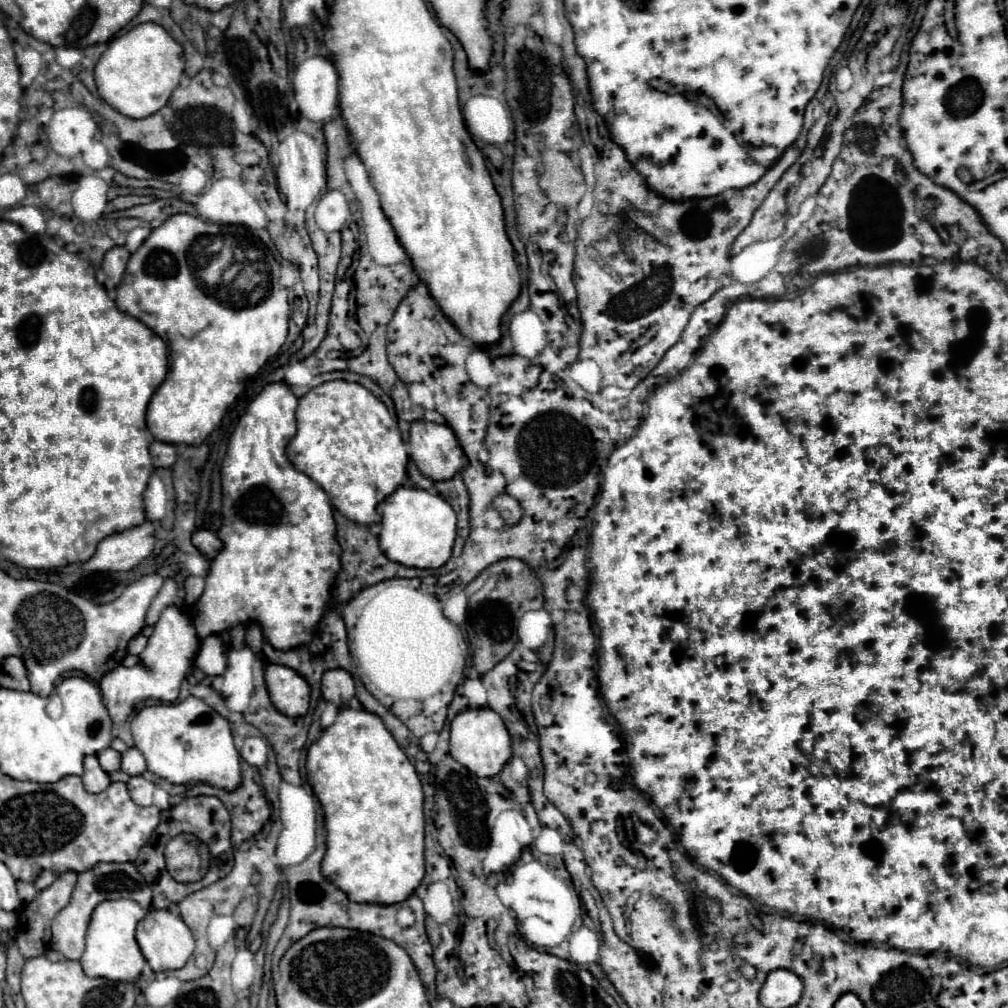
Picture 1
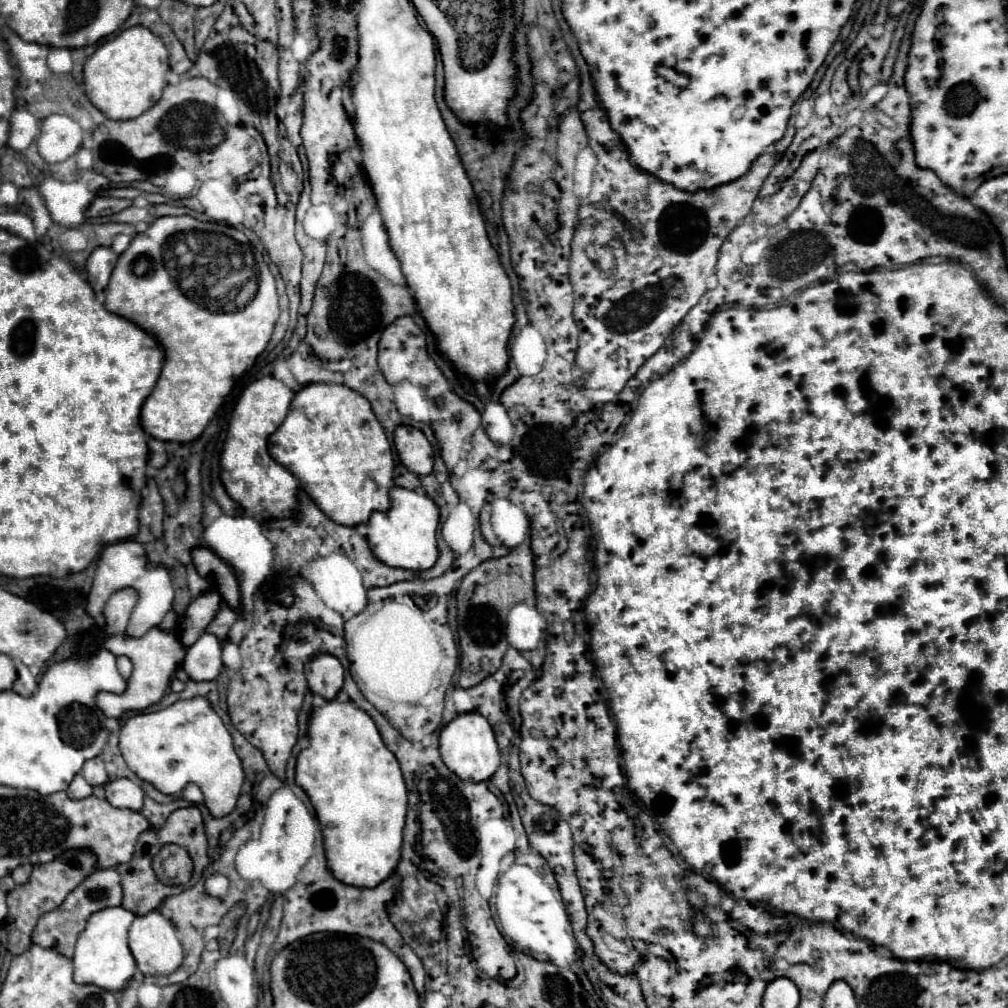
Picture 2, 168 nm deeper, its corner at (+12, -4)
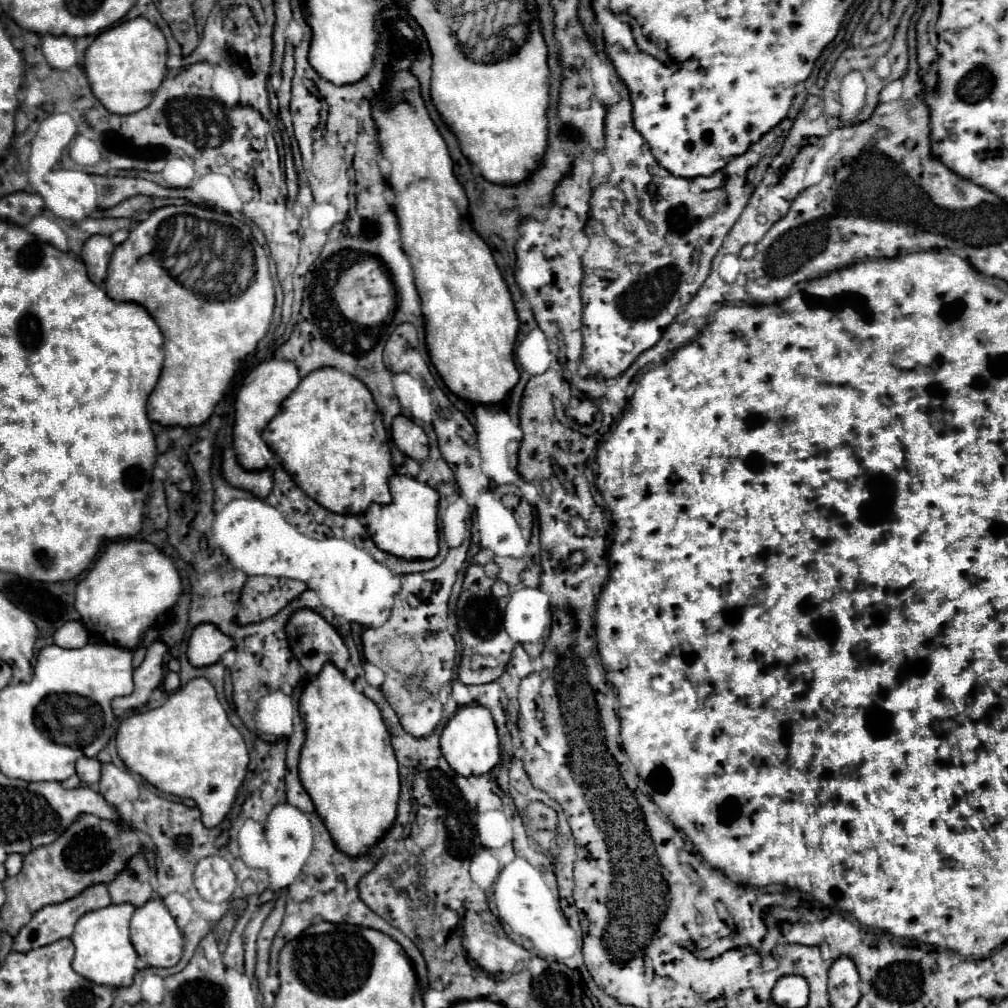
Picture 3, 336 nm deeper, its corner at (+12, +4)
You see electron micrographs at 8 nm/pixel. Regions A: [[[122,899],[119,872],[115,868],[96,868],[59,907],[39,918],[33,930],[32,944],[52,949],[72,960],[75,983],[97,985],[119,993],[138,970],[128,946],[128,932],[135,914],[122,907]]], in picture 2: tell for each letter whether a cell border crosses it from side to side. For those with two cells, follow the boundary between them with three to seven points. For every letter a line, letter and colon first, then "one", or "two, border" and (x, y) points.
A: two, border (121, 906), (106, 906), (97, 910), (87, 919), (84, 928), (76, 938), (72, 959)

